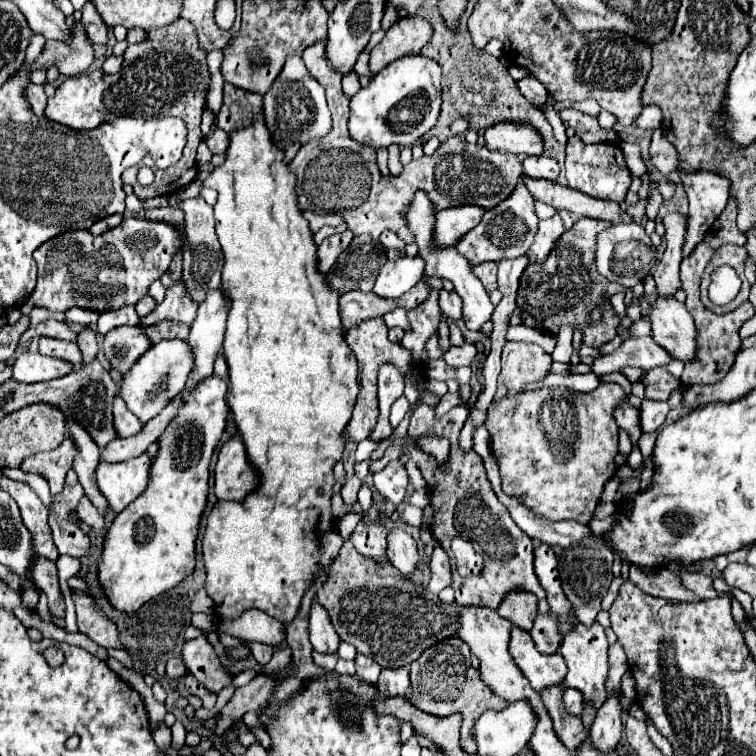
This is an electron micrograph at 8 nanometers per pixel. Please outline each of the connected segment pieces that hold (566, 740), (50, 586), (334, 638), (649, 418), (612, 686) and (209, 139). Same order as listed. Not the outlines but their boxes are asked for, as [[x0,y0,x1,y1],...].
[[540,687,588,751],[32,557,66,618],[310,601,340,653],[640,399,670,431],[608,643,628,695],[204,129,228,153]]

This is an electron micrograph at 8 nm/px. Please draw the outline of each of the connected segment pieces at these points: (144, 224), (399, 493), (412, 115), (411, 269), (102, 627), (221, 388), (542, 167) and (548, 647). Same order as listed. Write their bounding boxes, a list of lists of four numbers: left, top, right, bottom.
[[32,217,184,313],[374,459,408,505],[348,55,442,147],[372,257,424,299],[74,591,120,647],[96,373,228,613],[524,155,560,181],[530,615,566,655]]

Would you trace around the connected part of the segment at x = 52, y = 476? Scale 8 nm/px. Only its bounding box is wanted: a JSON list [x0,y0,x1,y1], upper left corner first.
[20,437,76,495]

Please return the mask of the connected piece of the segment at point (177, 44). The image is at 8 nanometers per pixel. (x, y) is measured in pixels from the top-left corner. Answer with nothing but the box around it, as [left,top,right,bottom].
[44,19,210,199]

